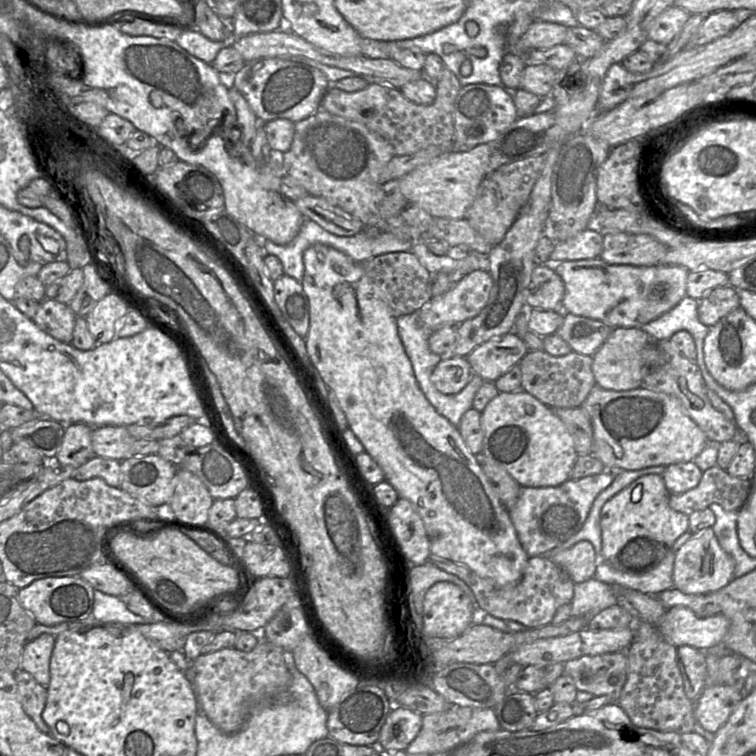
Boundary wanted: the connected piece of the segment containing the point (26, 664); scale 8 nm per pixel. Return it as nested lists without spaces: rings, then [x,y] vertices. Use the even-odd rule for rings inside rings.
[[[44,633],[26,643],[21,654],[20,669],[32,675],[45,688],[50,682],[49,667],[54,644],[55,636]]]

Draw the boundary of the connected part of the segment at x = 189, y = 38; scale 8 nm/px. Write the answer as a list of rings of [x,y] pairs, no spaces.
[[[197,29],[183,31],[183,33],[177,38],[175,42],[194,57],[208,64],[212,64],[221,49],[225,47],[231,47],[234,43],[232,39],[232,33],[231,41],[216,42],[206,38]]]

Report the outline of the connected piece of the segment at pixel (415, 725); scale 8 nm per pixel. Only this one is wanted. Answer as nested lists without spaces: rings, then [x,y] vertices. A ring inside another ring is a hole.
[[[393,707],[381,728],[378,748],[406,750],[422,726],[422,715],[404,707]]]

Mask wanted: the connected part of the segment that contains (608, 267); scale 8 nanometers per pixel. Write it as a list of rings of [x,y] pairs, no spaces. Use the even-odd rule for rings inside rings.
[[[593,259],[553,262],[565,286],[565,313],[599,320],[611,328],[641,328],[676,306],[686,296],[689,271],[678,265],[631,266]]]

